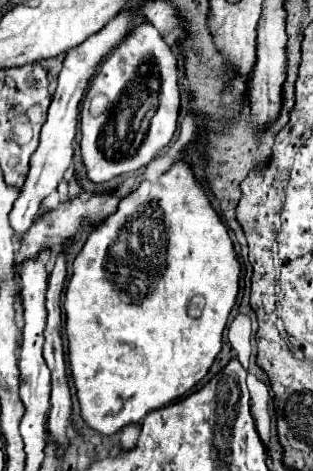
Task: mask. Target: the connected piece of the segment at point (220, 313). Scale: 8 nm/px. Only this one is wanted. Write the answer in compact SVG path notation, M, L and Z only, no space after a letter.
M187 158L177 160L157 180L153 180L153 182L143 180L139 184L139 188L129 194L129 198L121 200L117 212L113 216L109 216L101 226L97 226L89 234L81 252L73 260L73 274L65 288L63 308L65 308L65 334L67 334L67 364L71 370L73 384L77 388L77 400L81 406L83 422L91 430L95 430L103 436L111 436L127 424L141 422L145 418L145 414L149 414L151 410L163 408L163 406L171 404L171 400L177 400L185 392L189 392L209 372L211 364L215 362L215 358L221 350L221 336L223 336L229 312L235 306L237 292L239 292L239 276L241 276L241 264L235 254L229 230L221 222L219 214L215 212L207 190L195 178L191 162Z

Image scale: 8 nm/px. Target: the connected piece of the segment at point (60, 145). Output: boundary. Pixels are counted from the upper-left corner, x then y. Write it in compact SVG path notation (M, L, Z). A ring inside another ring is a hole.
M119 12L107 26L103 26L97 34L93 34L91 38L87 38L83 44L75 46L73 50L67 52L67 58L63 62L63 70L59 74L59 84L57 84L57 92L53 96L53 102L49 106L47 112L47 122L43 124L41 130L41 140L37 150L31 156L31 168L27 174L27 180L19 192L19 198L15 200L15 208L11 212L11 226L15 230L15 240L19 240L27 228L33 224L37 210L39 210L39 202L49 196L53 190L57 190L59 182L65 178L67 168L71 168L71 158L73 158L73 138L77 132L77 116L79 116L79 102L89 86L89 80L95 76L97 66L101 64L101 60L123 40L123 36L129 32L131 28L131 18L133 12Z

